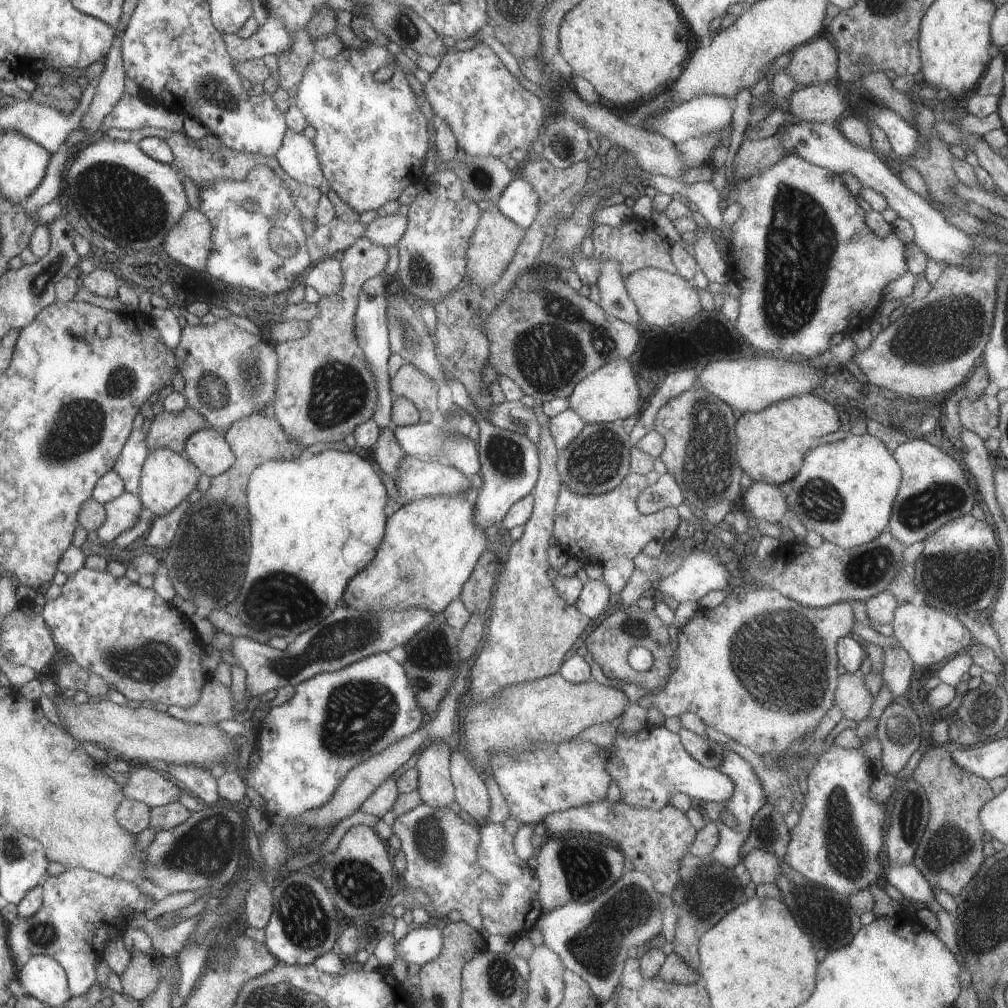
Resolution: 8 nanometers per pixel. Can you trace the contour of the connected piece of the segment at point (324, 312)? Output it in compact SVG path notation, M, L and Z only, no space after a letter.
M361 237L352 247L346 248L338 256L342 266L342 288L332 296L320 296L318 302L318 316L308 323L308 332L304 338L288 342L280 342L278 350L278 384L276 396L272 400L275 420L283 426L284 432L291 438L291 442L307 450L309 446L318 443L340 442L353 434L355 429L366 420L372 419L374 406L378 400L378 390L374 382L374 374L366 362L366 356L356 340L355 315L359 296L363 293L366 280L385 273L389 262L388 248L374 244L368 238Z

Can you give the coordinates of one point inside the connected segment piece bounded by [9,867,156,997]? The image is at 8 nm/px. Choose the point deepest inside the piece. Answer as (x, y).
(82, 911)

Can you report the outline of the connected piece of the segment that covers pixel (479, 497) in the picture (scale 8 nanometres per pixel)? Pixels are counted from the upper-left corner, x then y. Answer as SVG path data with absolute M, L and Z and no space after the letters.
M478 416L476 423L480 426L477 453L481 463L481 473L477 482L482 484L482 490L476 492L475 520L482 530L493 531L490 526L502 523L512 504L534 492L535 484L539 481L542 461L537 445L525 435L497 428L484 420L484 416Z

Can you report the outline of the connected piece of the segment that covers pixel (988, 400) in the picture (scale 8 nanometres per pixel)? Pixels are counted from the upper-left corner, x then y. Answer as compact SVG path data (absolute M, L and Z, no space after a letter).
M963 394L958 409L962 426L982 441L987 441L992 430L998 427L1000 405L996 397L982 395L976 399Z

